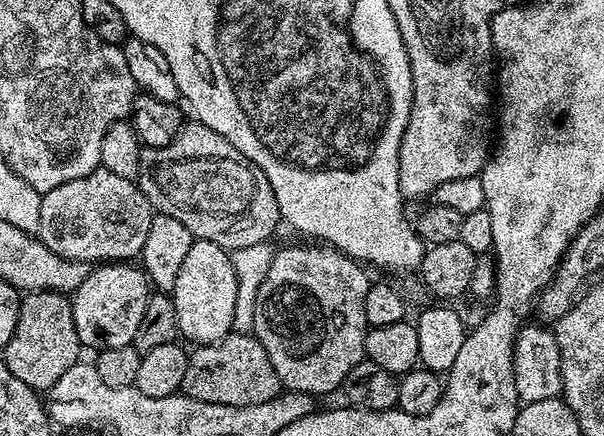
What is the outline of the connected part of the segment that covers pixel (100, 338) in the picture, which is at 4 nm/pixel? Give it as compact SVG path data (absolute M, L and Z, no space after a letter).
M101 263L83 279L83 283L73 294L73 318L75 331L79 331L82 346L93 348L93 351L110 349L111 347L127 347L135 339L135 331L143 319L143 310L147 307L147 299L151 292L151 282L145 276L144 268L133 263Z

